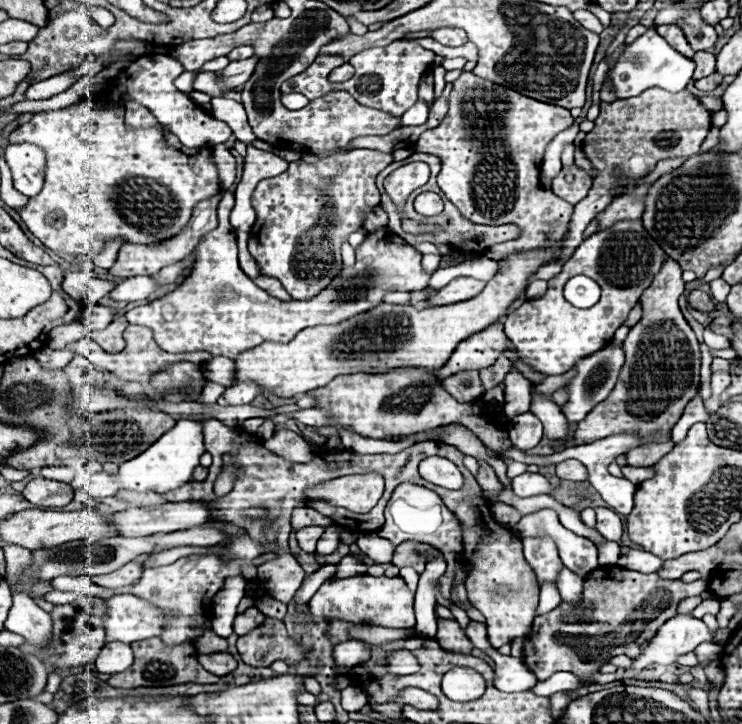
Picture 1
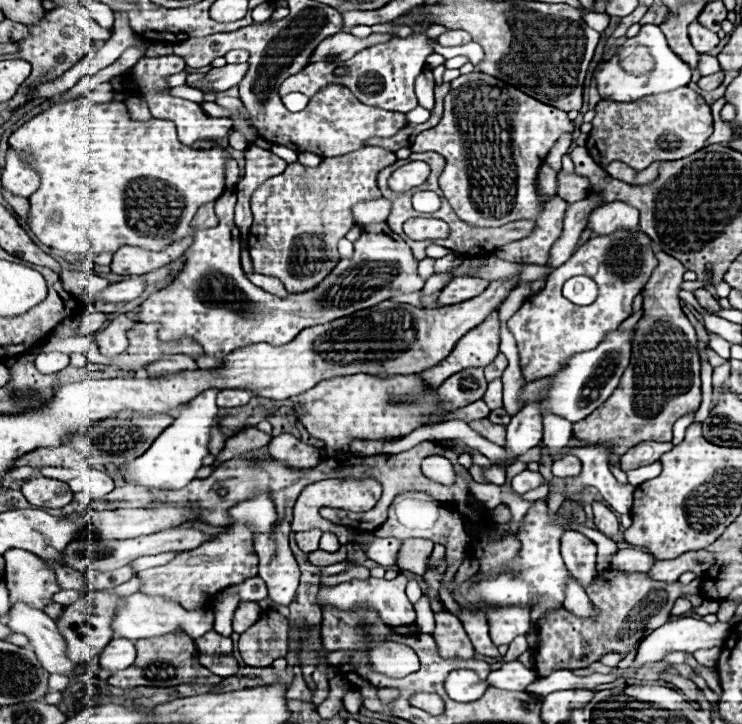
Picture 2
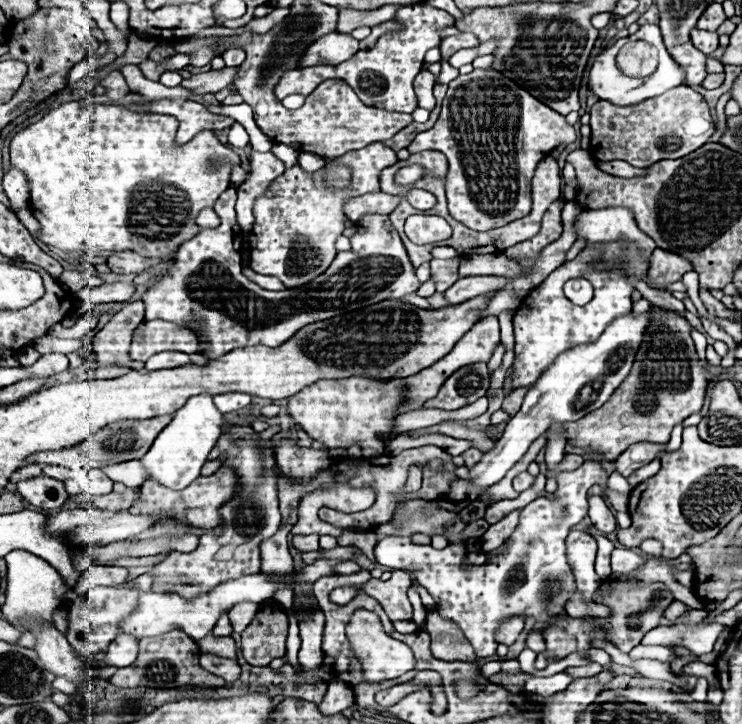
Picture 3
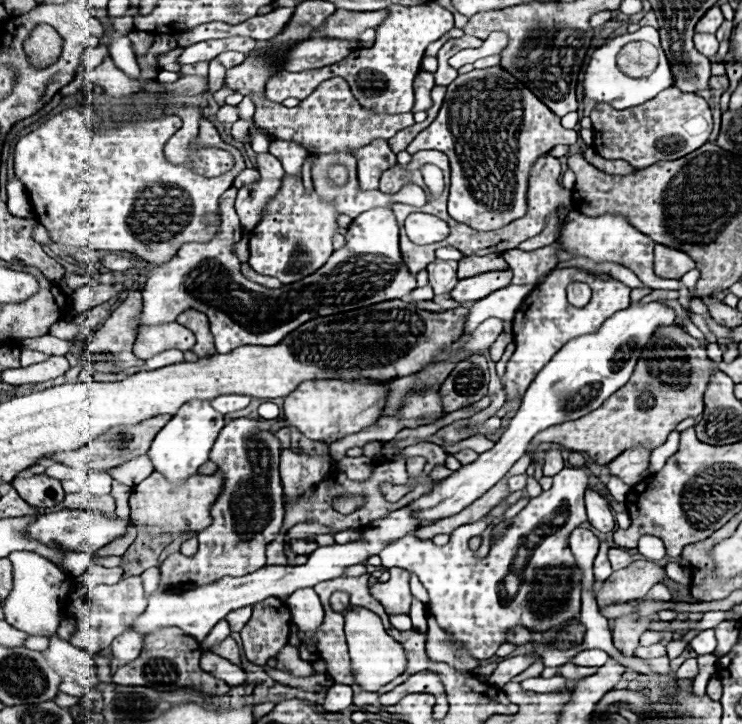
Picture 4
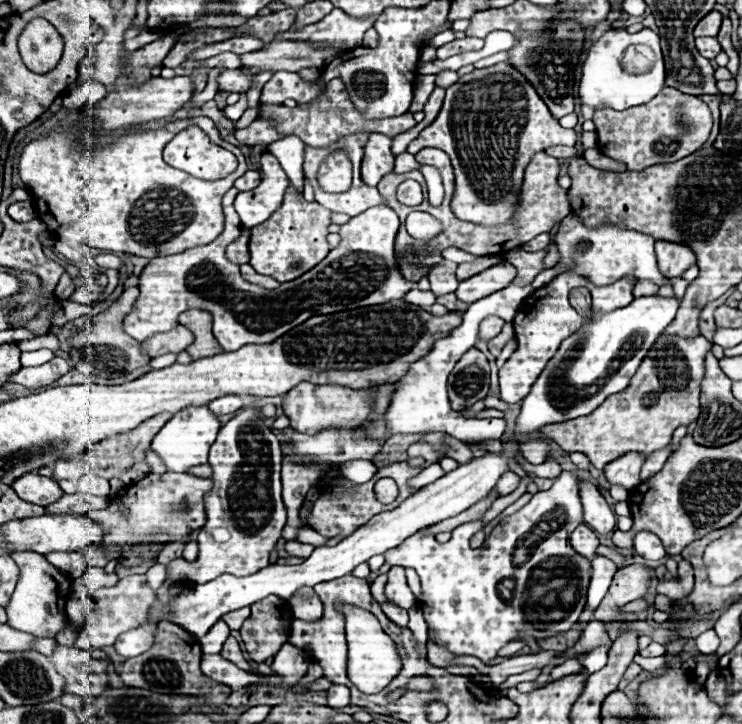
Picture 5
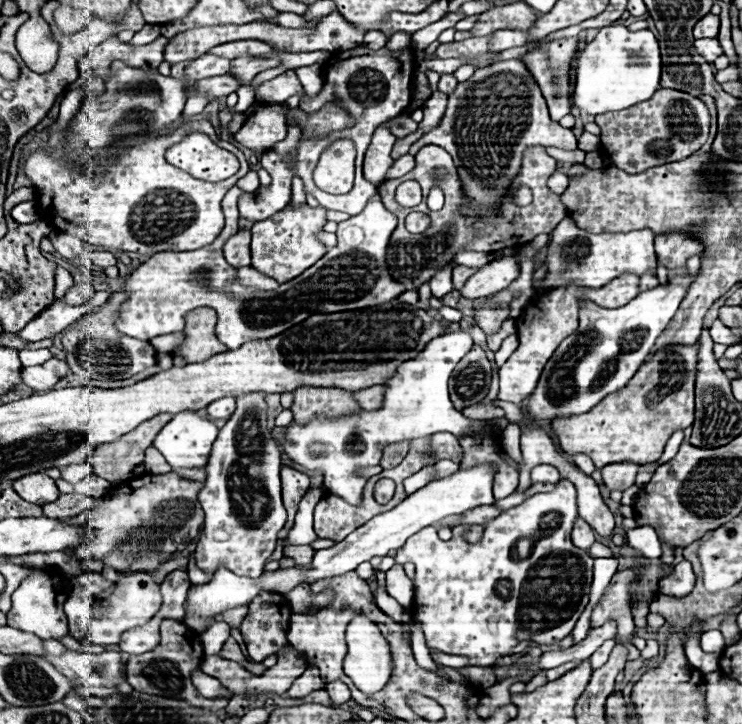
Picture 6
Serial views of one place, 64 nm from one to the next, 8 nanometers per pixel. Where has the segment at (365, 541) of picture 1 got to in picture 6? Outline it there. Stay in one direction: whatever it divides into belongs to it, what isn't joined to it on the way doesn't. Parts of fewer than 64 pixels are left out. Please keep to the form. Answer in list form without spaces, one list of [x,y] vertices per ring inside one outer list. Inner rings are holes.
[[[560,480],[554,492],[538,492],[520,506],[502,510],[496,518],[484,522],[484,534],[476,544],[464,542],[463,535],[469,528],[467,524],[454,527],[452,540],[448,542],[438,538],[434,526],[426,526],[418,530],[418,534],[410,536],[402,550],[396,552],[394,560],[398,564],[412,562],[416,566],[412,610],[414,620],[422,626],[426,646],[466,656],[472,666],[494,666],[498,658],[506,656],[522,640],[556,644],[568,636],[588,604],[594,562],[588,552],[578,550],[578,546],[570,542],[570,530],[576,518],[576,490],[572,482]],[[500,580],[508,580],[512,584],[510,596],[500,596],[496,592]]]

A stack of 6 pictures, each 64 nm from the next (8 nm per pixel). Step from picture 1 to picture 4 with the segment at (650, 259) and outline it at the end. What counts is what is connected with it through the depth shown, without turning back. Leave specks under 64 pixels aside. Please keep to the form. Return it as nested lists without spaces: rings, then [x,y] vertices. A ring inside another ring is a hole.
[[[578,268],[554,270],[546,278],[546,282],[538,284],[538,288],[534,288],[530,292],[530,296],[522,302],[522,306],[518,308],[518,312],[514,316],[512,328],[514,328],[516,352],[508,360],[506,372],[500,378],[506,398],[512,400],[516,396],[522,396],[528,390],[530,382],[538,376],[542,366],[546,366],[546,362],[550,362],[550,358],[570,338],[594,332],[606,318],[610,318],[610,314],[630,306],[630,290],[632,288],[628,288],[619,280],[600,280],[594,274],[588,274],[588,272],[578,270]],[[570,282],[586,282],[592,288],[592,300],[588,302],[586,308],[580,308],[580,310],[570,308],[570,304],[566,300],[566,286]]]

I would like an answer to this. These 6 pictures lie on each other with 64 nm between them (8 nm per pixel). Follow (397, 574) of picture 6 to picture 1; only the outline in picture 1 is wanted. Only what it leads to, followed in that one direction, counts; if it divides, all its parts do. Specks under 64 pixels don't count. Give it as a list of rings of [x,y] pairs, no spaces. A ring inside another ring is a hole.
[[[352,576],[352,578],[344,578],[344,580],[326,580],[318,592],[312,596],[312,600],[308,602],[310,612],[314,616],[322,616],[324,620],[348,620],[348,622],[370,622],[374,626],[386,626],[386,628],[414,628],[414,596],[410,594],[410,590],[406,588],[406,582],[396,576],[396,578],[374,578],[374,576]]]

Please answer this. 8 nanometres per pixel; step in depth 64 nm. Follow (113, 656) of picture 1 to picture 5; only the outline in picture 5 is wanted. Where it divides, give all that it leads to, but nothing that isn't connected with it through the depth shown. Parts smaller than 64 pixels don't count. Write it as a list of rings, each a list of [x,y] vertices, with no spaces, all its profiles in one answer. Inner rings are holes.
[[[156,622],[142,624],[140,628],[134,628],[134,630],[128,630],[126,634],[120,634],[114,648],[124,658],[140,656],[146,650],[150,650],[150,646],[154,642],[154,632],[156,632]]]

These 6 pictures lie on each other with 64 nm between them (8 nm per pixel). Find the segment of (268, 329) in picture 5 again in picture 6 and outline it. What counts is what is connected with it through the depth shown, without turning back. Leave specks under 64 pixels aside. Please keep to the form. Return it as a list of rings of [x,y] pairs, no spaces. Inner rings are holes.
[[[234,186],[222,200],[226,224],[220,236],[198,250],[166,250],[154,254],[148,262],[132,268],[122,282],[128,300],[120,306],[116,328],[132,338],[150,340],[162,334],[182,332],[184,316],[190,310],[210,306],[218,314],[216,336],[230,348],[238,348],[248,340],[266,340],[304,322],[312,314],[332,314],[380,306],[398,298],[406,288],[394,282],[386,268],[386,246],[398,220],[388,212],[380,194],[370,198],[366,208],[338,224],[338,244],[330,248],[310,270],[298,278],[280,284],[278,290],[258,292],[234,282],[236,268],[222,258],[224,242],[238,230],[238,198],[246,194]]]

